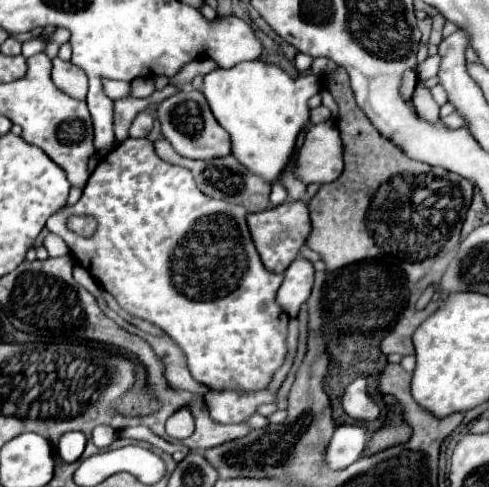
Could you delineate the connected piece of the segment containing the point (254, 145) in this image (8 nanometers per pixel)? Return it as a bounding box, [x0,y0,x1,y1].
[203,60,321,200]

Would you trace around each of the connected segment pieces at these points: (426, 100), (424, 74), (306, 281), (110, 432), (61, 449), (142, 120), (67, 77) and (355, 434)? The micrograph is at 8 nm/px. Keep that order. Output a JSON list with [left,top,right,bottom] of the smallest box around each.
[[413,84,439,120],[418,55,440,80],[277,258,315,318],[93,426,117,448],[57,432,87,463],[129,112,153,138],[53,58,87,100],[327,424,369,470]]

